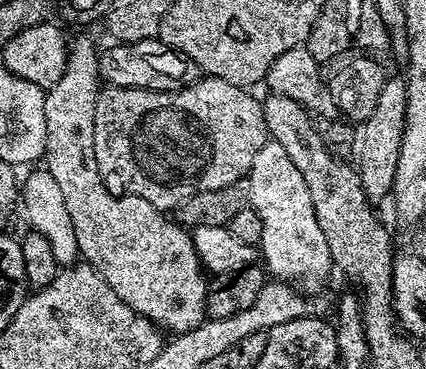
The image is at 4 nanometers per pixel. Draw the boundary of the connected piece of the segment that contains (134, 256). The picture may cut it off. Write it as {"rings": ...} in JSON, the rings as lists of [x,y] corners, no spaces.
{"rings":[[[89,37],[72,38],[69,41],[69,58],[67,59],[67,67],[63,71],[63,79],[59,79],[59,83],[55,83],[45,95],[45,106],[43,107],[43,115],[47,119],[47,139],[45,140],[45,156],[43,165],[49,171],[51,176],[55,178],[59,192],[64,196],[64,206],[67,207],[67,215],[71,215],[72,226],[75,229],[75,239],[78,240],[78,251],[84,260],[93,268],[100,277],[105,280],[111,287],[111,291],[115,291],[115,295],[119,295],[119,299],[123,299],[123,303],[127,303],[127,307],[131,307],[139,315],[143,315],[148,321],[153,321],[162,330],[168,331],[170,334],[186,333],[195,327],[199,327],[202,321],[206,320],[205,316],[205,296],[209,290],[207,284],[207,273],[203,268],[199,255],[193,246],[193,239],[190,230],[177,224],[176,220],[169,221],[162,210],[151,207],[151,203],[147,203],[147,199],[139,199],[138,197],[126,197],[107,191],[107,187],[103,183],[103,179],[99,175],[99,167],[95,163],[95,103],[99,92],[99,74],[97,71],[97,59],[99,56],[98,46],[93,46],[93,41]]]}

